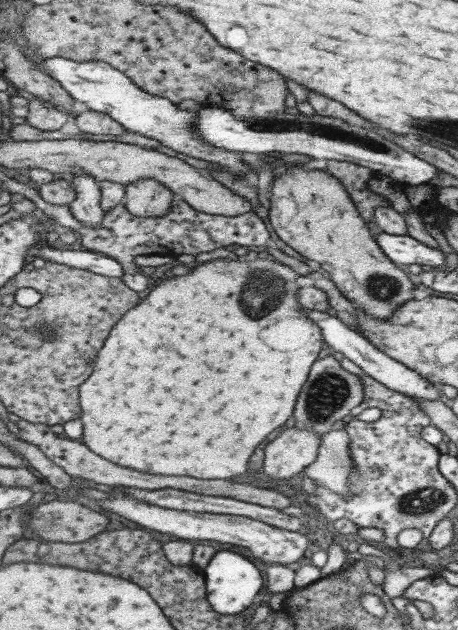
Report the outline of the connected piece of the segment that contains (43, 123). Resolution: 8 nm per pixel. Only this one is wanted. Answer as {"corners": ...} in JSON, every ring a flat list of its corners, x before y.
{"corners":[[31,97,29,115,26,123,43,131,57,131,69,121,70,113,59,110,40,97]]}

